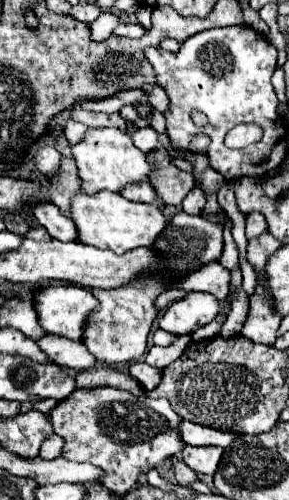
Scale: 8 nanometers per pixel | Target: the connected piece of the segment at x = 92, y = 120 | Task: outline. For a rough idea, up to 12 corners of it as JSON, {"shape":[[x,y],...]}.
{"shape":[[80,107],[72,119],[88,127],[116,127],[124,133],[128,123],[120,113],[90,113]]}

